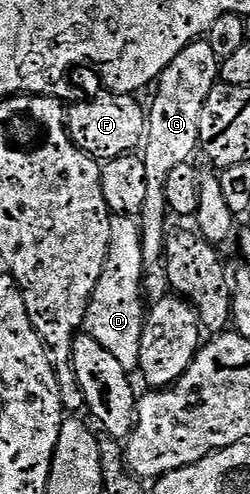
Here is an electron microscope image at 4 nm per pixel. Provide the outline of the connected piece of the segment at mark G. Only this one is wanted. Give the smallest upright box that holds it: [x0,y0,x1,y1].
[139,41,221,269]

